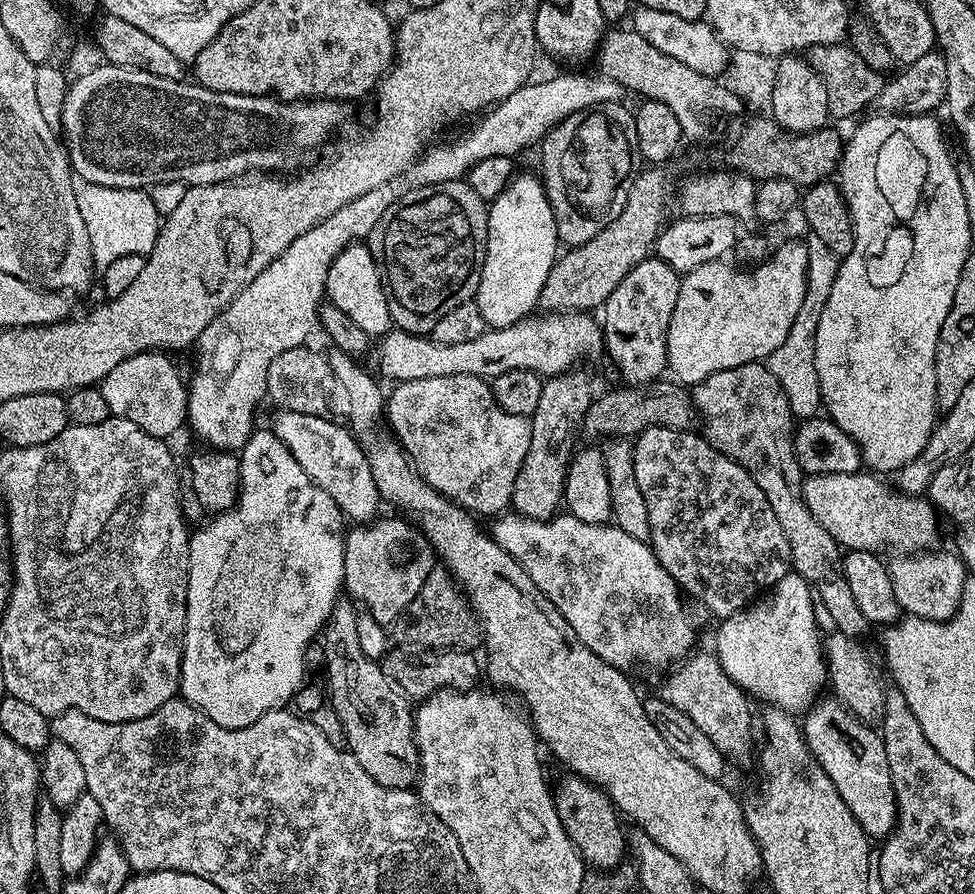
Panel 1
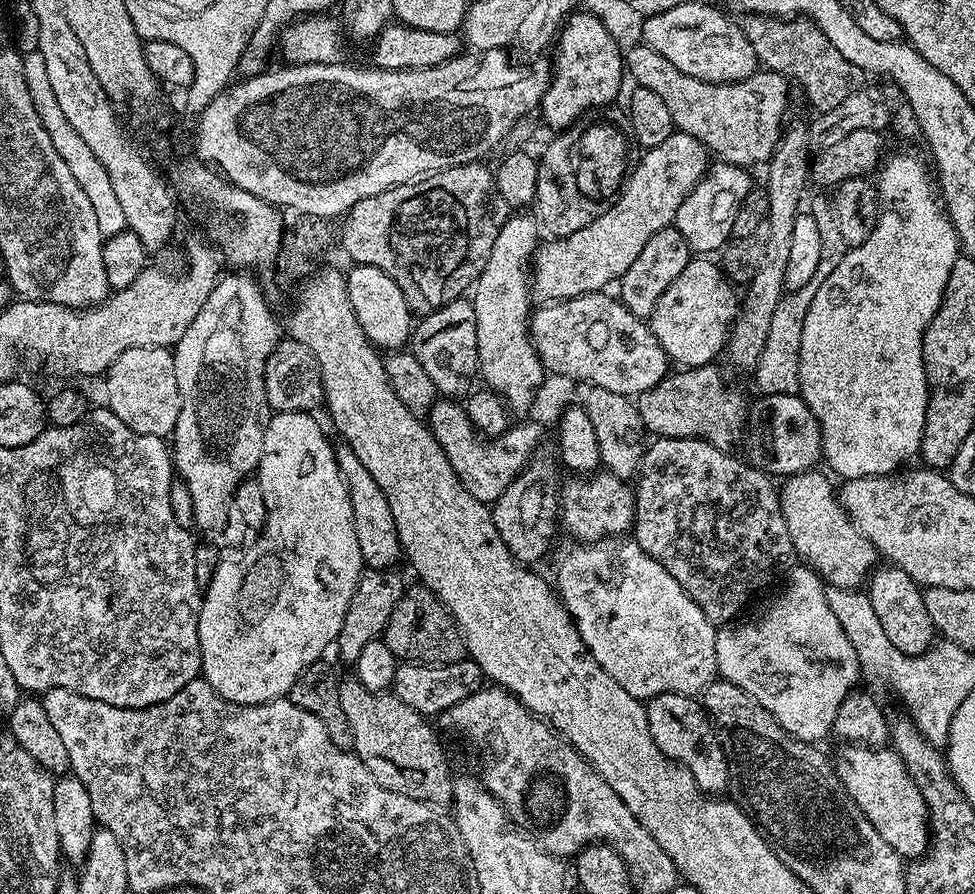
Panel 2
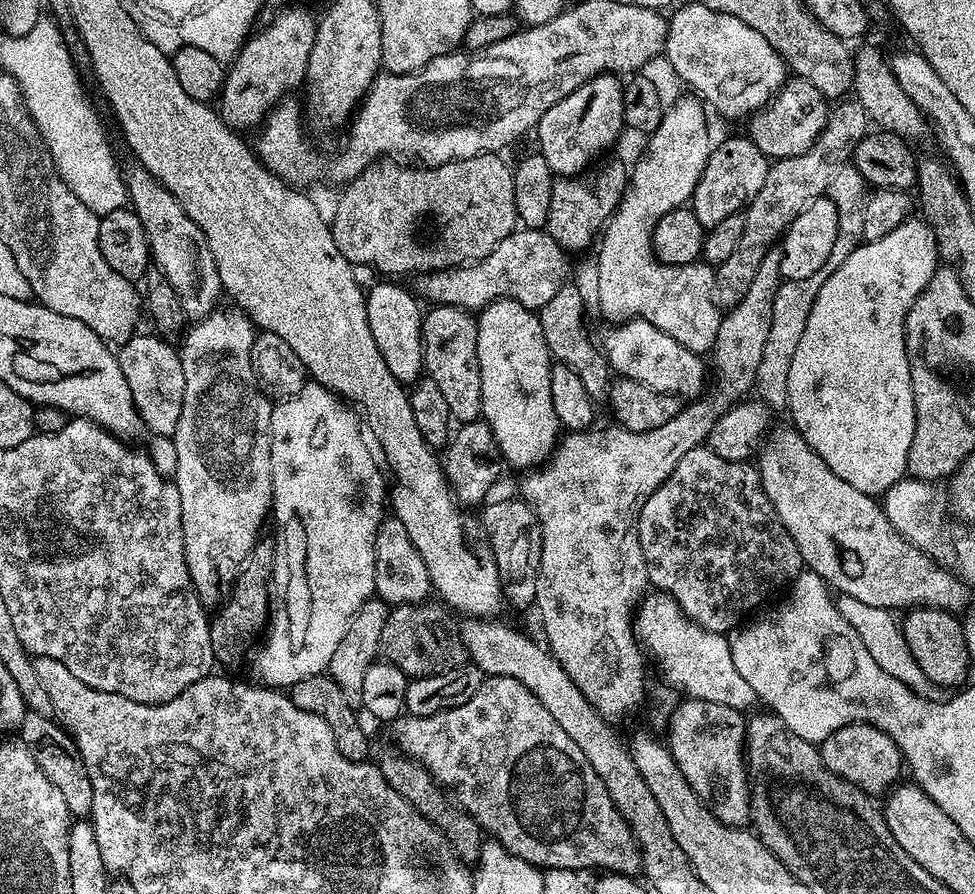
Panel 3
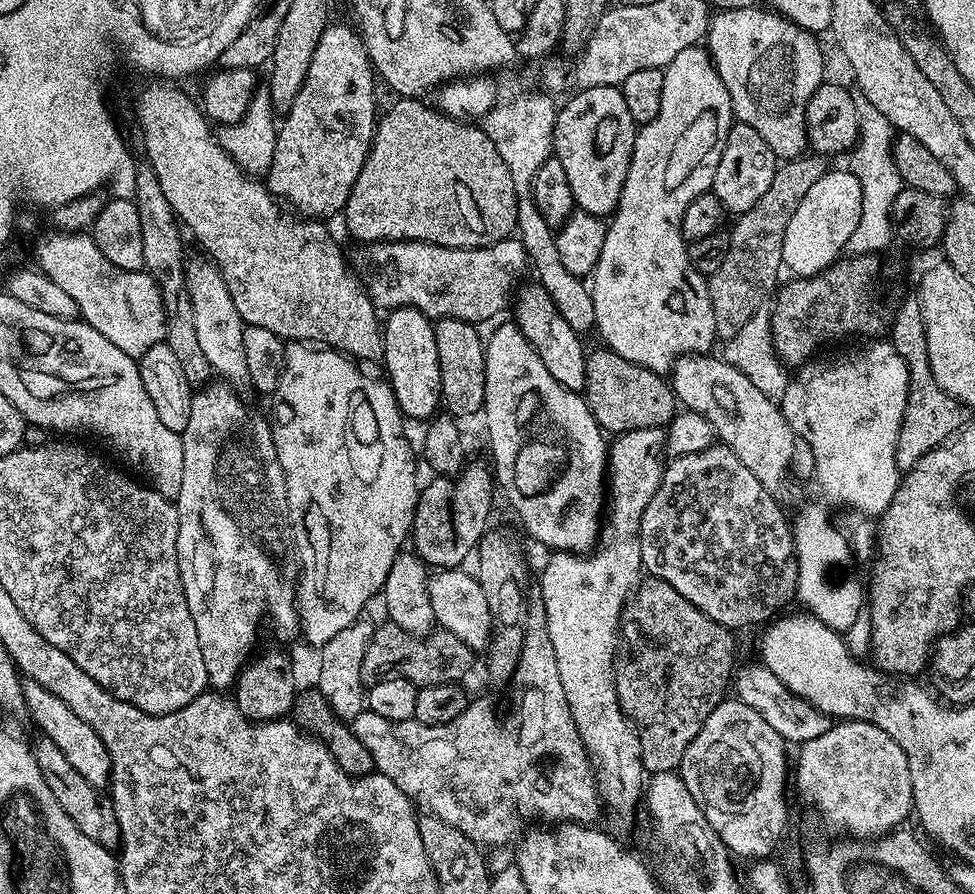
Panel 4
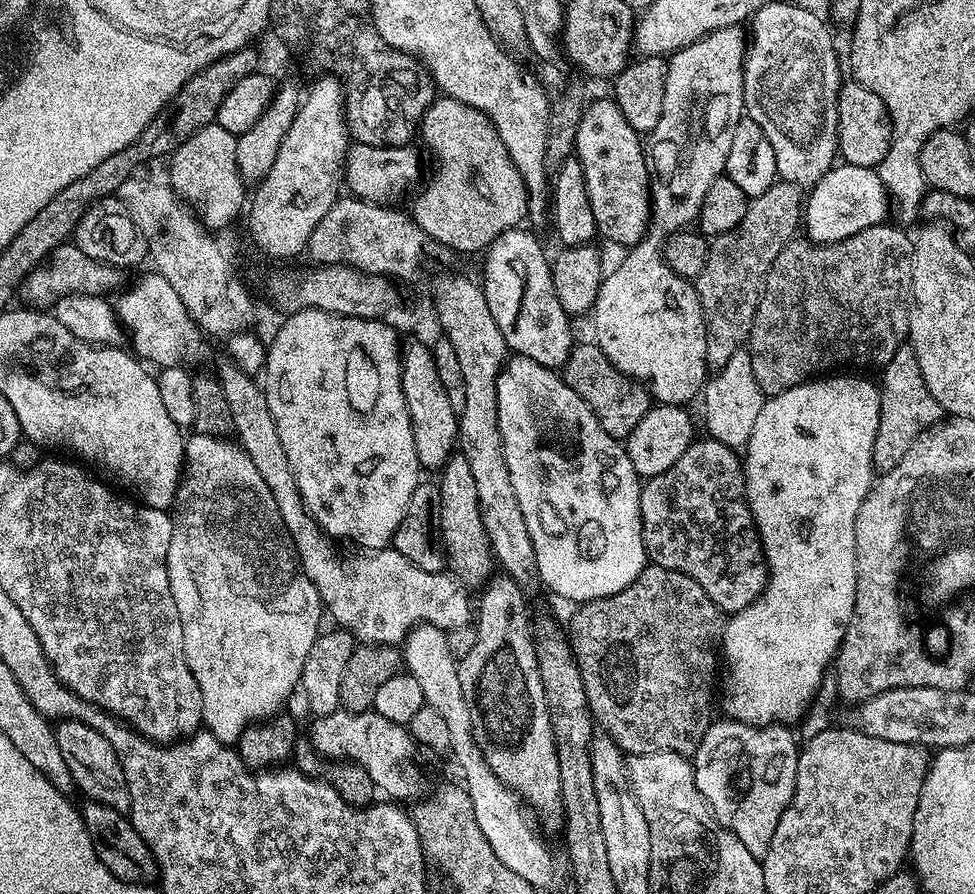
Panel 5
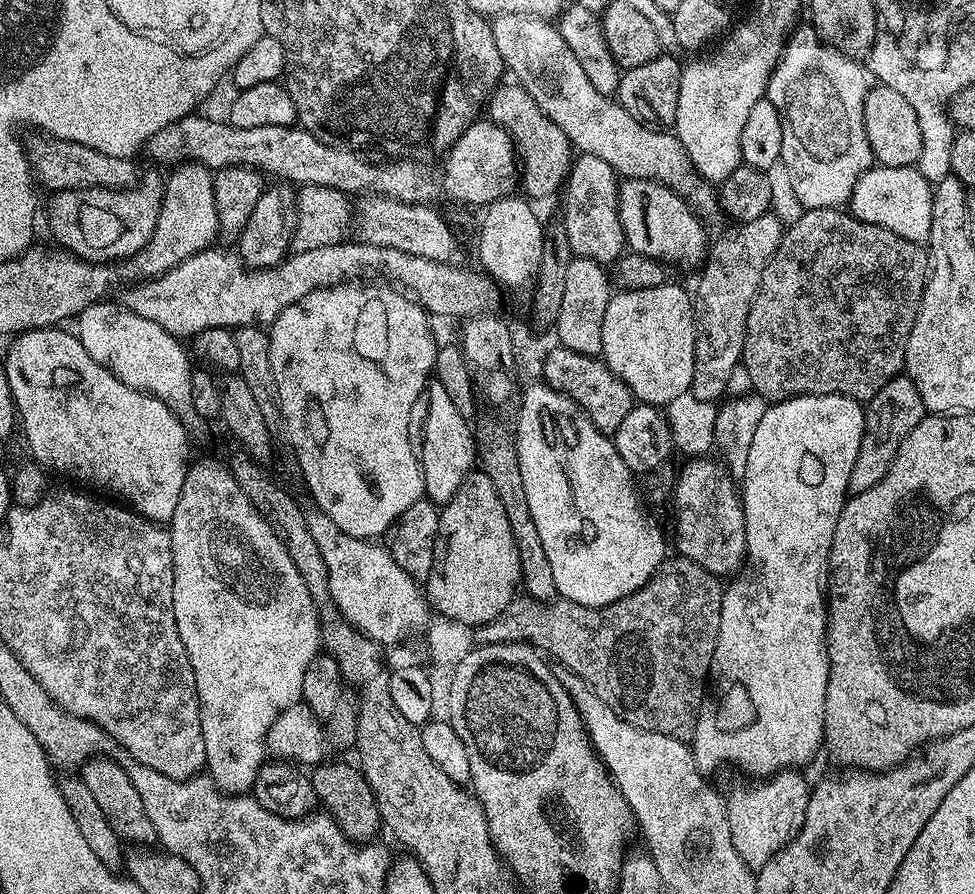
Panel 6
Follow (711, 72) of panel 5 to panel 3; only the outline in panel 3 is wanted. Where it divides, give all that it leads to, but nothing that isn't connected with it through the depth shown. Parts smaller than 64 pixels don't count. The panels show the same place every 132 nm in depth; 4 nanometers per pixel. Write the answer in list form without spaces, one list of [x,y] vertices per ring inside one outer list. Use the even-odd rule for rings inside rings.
[[[695,95],[680,96],[669,103],[664,110],[664,117],[658,126],[647,137],[648,145],[636,165],[631,165],[628,186],[620,205],[612,213],[611,220],[603,229],[598,240],[600,253],[596,256],[596,300],[600,303],[600,312],[608,322],[625,320],[645,320],[658,330],[670,334],[686,350],[697,354],[711,353],[714,338],[718,334],[721,305],[716,303],[716,274],[711,264],[697,262],[694,264],[663,264],[656,259],[652,250],[654,226],[670,210],[685,207],[691,201],[694,190],[706,170],[708,156],[712,153],[714,139],[708,133],[708,116],[705,105]]]

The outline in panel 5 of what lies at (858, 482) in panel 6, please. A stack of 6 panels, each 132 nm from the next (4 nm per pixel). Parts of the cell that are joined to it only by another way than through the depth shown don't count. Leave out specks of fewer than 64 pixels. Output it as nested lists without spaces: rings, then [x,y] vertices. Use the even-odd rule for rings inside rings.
[[[905,342],[898,350],[894,350],[894,358],[890,358],[881,376],[884,377],[878,380],[880,417],[878,434],[874,438],[872,466],[877,473],[883,474],[894,470],[894,466],[902,462],[906,450],[914,446],[914,438],[918,438],[927,428],[933,428],[945,415],[945,411],[938,398],[926,390],[926,378],[922,378],[922,366],[918,366],[918,358],[911,343]]]

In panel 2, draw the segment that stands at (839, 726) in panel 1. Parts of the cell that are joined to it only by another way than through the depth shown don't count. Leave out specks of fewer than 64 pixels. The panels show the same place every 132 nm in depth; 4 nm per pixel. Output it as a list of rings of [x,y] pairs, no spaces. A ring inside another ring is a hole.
[[[844,742],[839,747],[834,755],[834,767],[845,794],[856,803],[858,810],[862,810],[870,826],[894,846],[901,858],[923,856],[930,845],[928,807],[926,798],[922,798],[922,790],[914,786],[914,778],[910,778],[902,758],[888,746],[867,748],[864,744]]]

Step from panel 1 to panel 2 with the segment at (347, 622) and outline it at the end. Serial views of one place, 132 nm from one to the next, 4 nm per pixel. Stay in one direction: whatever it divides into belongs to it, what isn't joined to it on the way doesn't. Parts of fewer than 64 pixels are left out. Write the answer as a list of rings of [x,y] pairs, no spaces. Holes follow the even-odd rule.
[[[355,678],[340,680],[340,701],[346,722],[350,722],[350,734],[354,734],[356,757],[379,784],[394,794],[406,794],[406,798],[426,800],[437,806],[452,804],[454,771],[425,716],[418,714],[418,710],[410,710],[410,706],[391,691],[366,690]]]

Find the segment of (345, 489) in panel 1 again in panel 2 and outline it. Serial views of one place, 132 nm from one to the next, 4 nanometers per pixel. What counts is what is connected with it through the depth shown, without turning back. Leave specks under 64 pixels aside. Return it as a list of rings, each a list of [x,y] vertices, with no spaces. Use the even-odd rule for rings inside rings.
[[[340,442],[335,445],[336,461],[340,467],[342,478],[348,484],[350,506],[354,510],[354,534],[358,534],[358,546],[362,550],[365,565],[372,570],[392,570],[402,560],[402,549],[398,538],[398,526],[394,526],[394,514],[390,511],[390,502],[386,494],[374,482],[370,470],[362,466],[358,454],[350,450],[350,446]]]

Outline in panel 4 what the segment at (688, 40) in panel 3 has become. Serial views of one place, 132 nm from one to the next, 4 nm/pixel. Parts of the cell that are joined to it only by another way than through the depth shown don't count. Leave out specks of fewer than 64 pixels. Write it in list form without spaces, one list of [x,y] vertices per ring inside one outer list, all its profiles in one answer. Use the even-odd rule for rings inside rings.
[[[753,6],[717,11],[708,25],[706,51],[712,57],[712,66],[730,94],[733,117],[741,124],[754,126],[754,130],[762,134],[766,146],[770,146],[777,161],[783,162],[805,155],[808,148],[808,131],[804,121],[806,106],[814,90],[825,83],[824,56],[820,53],[819,42],[816,41],[819,39],[813,33],[790,23],[775,10],[761,8]]]

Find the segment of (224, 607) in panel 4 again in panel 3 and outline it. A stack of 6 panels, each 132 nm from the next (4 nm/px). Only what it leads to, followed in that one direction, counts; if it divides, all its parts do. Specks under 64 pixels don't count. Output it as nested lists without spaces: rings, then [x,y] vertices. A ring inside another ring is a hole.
[[[235,306],[217,307],[215,312],[205,316],[204,319],[195,321],[187,329],[188,337],[184,340],[184,345],[179,345],[178,351],[182,362],[182,378],[184,379],[184,401],[182,402],[182,414],[178,418],[176,427],[175,441],[178,450],[178,466],[174,483],[178,494],[182,498],[182,538],[184,539],[184,557],[186,566],[190,570],[192,585],[196,587],[197,594],[200,595],[200,602],[205,606],[214,606],[221,603],[220,587],[223,584],[231,585],[238,576],[238,569],[245,563],[252,552],[257,540],[265,531],[264,523],[269,523],[272,511],[272,467],[270,466],[270,418],[272,417],[273,405],[270,403],[264,391],[256,384],[254,370],[250,362],[250,350],[254,346],[254,338],[257,334],[257,327],[252,319],[245,312],[241,312]]]

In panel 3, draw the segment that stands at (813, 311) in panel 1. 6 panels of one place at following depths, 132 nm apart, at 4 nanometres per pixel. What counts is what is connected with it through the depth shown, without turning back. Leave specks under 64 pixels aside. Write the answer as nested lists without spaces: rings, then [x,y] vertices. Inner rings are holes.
[[[846,166],[834,174],[826,193],[828,199],[834,202],[834,208],[838,210],[838,238],[834,242],[834,250],[830,250],[830,258],[826,258],[822,270],[810,274],[810,278],[798,278],[797,280],[784,280],[780,288],[774,294],[774,314],[770,318],[770,334],[766,337],[766,350],[762,350],[762,362],[758,365],[755,391],[759,399],[768,405],[769,409],[781,410],[788,407],[788,391],[786,381],[790,378],[790,362],[794,358],[794,349],[802,339],[806,330],[806,318],[810,318],[810,310],[814,306],[814,298],[818,298],[818,290],[822,290],[822,282],[854,254],[864,240],[862,230],[862,214],[864,202],[870,195],[869,185],[865,184],[860,171],[854,166]]]

